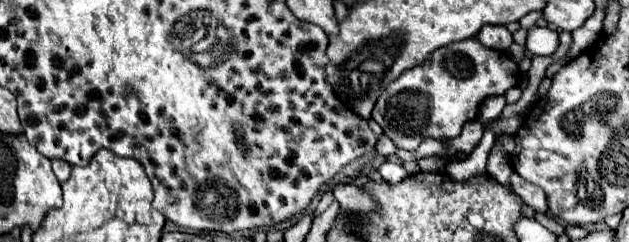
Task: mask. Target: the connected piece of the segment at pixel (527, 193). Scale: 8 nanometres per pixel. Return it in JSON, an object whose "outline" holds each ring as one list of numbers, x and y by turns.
{"outline":[[511,173,511,187,513,187,513,191,529,205,529,207,533,207,535,211,541,211,541,213,547,213,549,209,547,209,547,197,545,197,545,193,543,193,543,189,539,189,537,185,533,185,533,183,527,183,525,179,521,179,519,177,519,173]]}

